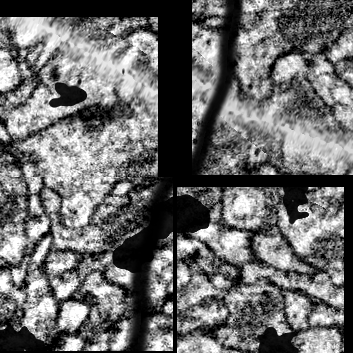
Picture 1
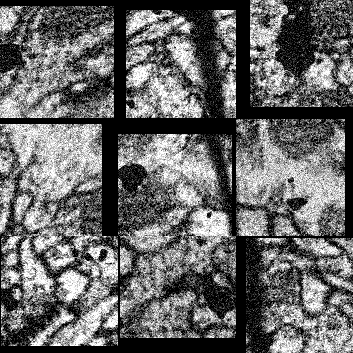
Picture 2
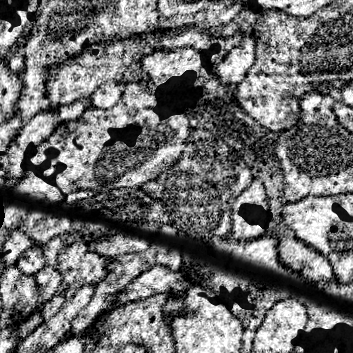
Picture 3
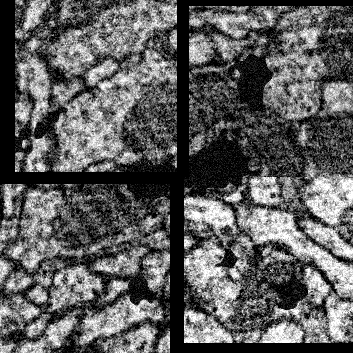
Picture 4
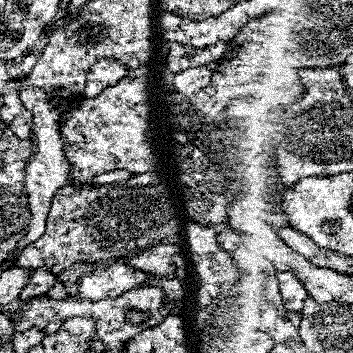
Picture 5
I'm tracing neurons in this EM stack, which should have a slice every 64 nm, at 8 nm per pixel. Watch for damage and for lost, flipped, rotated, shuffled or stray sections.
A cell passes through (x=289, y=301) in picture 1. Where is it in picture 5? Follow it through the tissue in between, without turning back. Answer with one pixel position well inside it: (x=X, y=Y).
(x=294, y=293)

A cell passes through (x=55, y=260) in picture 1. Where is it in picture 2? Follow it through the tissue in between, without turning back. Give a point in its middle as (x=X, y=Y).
(x=46, y=238)

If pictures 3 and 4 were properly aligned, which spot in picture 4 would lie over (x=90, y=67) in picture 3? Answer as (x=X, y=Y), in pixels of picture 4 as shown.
(x=113, y=38)

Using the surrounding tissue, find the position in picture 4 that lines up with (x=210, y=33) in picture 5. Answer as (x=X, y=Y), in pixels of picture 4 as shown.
(x=252, y=24)

